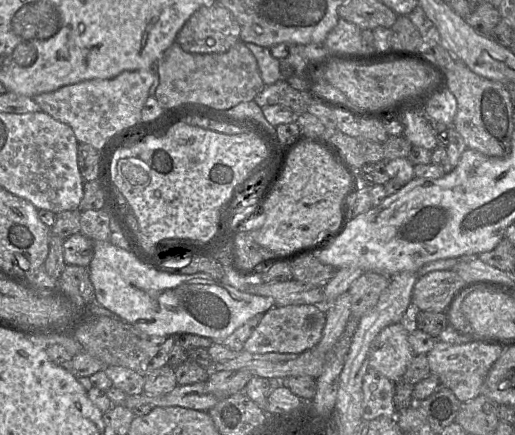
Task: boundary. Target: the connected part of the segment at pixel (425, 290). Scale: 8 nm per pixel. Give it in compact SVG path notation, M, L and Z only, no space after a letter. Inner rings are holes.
M439 270L428 273L418 278L413 287L411 299L412 308L415 311L446 312L451 302L458 295L459 289L471 282L474 281L464 282L453 270Z

